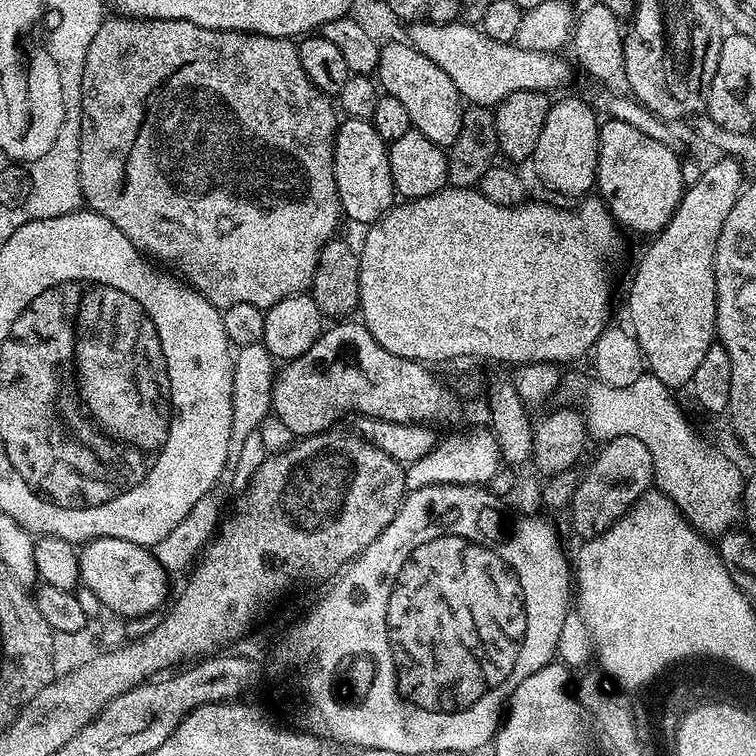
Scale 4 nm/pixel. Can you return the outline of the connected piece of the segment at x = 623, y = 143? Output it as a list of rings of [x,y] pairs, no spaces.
[[[608,118],[600,124],[595,191],[621,229],[629,228],[630,231],[637,232],[640,236],[652,238],[670,222],[670,218],[676,212],[676,207],[680,204],[680,199],[684,197],[686,187],[684,164],[676,157],[674,149],[672,144],[655,141],[654,138],[642,134],[627,122]]]

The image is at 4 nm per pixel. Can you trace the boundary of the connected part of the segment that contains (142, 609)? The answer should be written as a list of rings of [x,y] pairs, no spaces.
[[[103,536],[87,541],[79,554],[80,584],[88,587],[110,611],[120,616],[148,616],[164,599],[169,599],[169,573],[145,545]]]

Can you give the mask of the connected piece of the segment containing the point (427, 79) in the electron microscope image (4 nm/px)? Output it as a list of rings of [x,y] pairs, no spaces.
[[[380,44],[380,57],[375,75],[378,84],[387,95],[398,98],[402,107],[410,113],[410,122],[415,131],[426,134],[430,142],[442,149],[449,149],[458,138],[458,130],[462,130],[462,97],[459,90],[450,82],[450,74],[442,70],[442,66],[434,66],[426,54],[414,50],[411,44]]]

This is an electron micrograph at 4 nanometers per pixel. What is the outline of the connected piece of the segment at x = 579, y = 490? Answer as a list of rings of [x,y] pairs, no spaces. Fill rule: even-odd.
[[[615,436],[612,440],[603,441],[601,448],[604,449],[597,454],[596,461],[588,468],[588,473],[583,473],[570,503],[572,528],[580,535],[580,538],[602,535],[610,526],[614,526],[614,522],[618,522],[618,518],[626,515],[649,492],[654,484],[650,450],[646,450],[645,444],[638,442],[638,438],[633,436]]]

